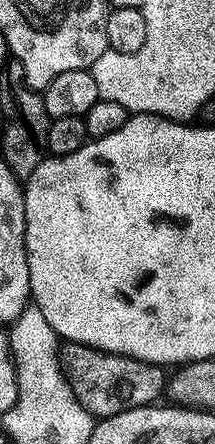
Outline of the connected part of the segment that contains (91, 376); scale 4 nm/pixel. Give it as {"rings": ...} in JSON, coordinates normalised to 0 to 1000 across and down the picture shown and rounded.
{"rings":[[[298,768],[270,782],[274,827],[340,892],[447,944],[502,941],[600,914],[679,914],[716,908],[721,867],[744,836],[726,827],[577,797],[512,797],[372,770]]]}

